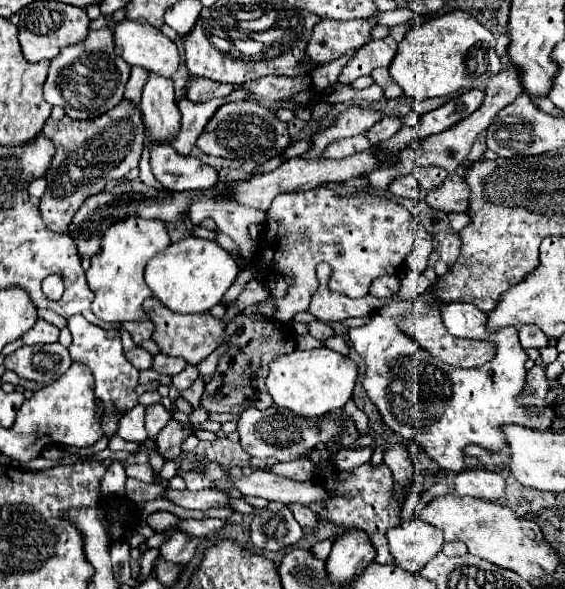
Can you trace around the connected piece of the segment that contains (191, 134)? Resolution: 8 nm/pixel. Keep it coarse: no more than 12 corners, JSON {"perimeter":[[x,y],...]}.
{"perimeter":[[179,100],[181,130],[171,146],[189,156],[223,100]]}

